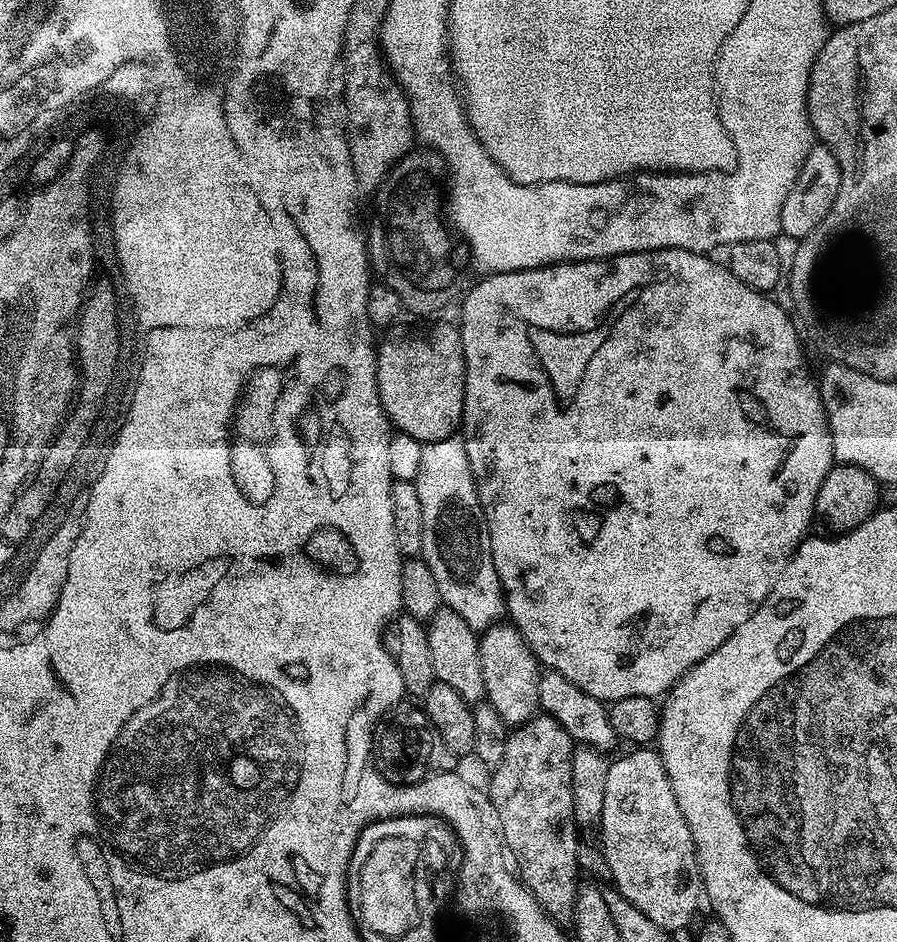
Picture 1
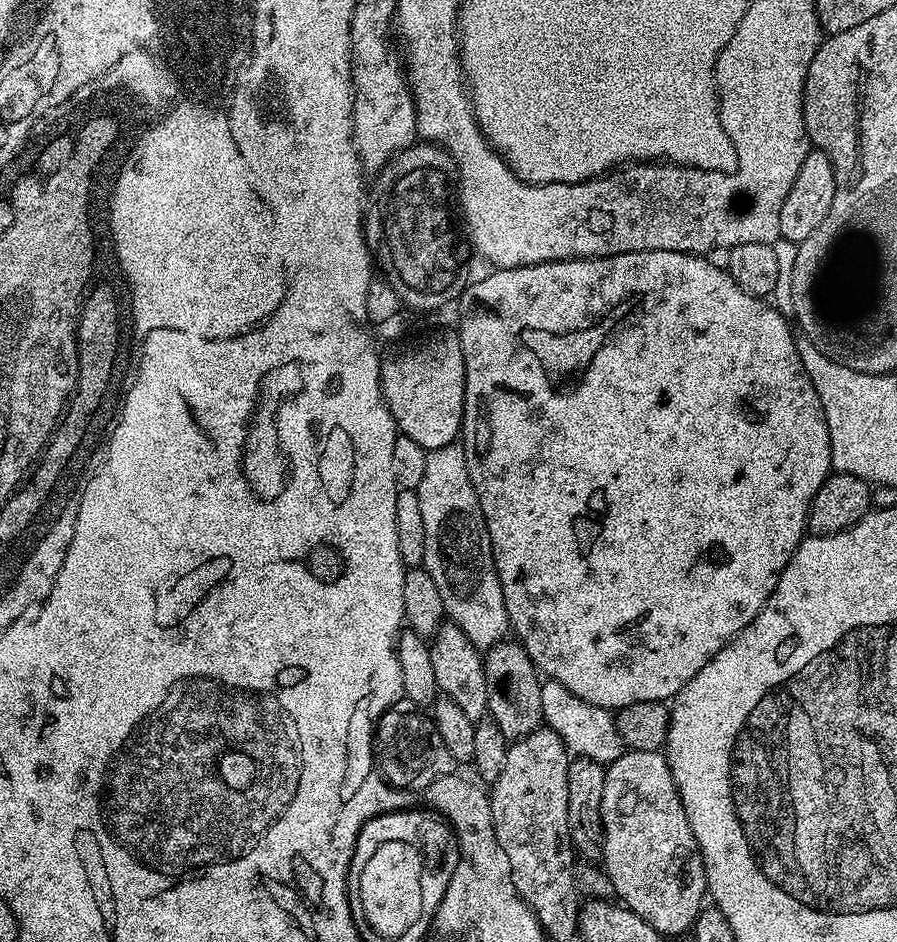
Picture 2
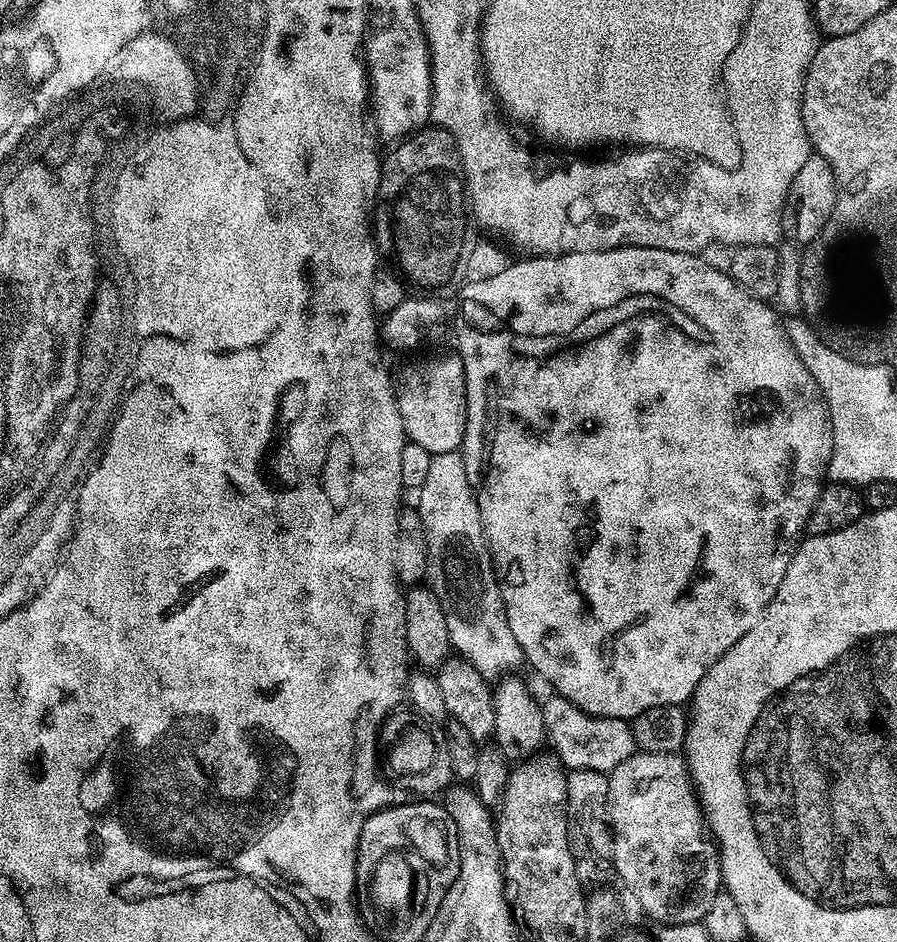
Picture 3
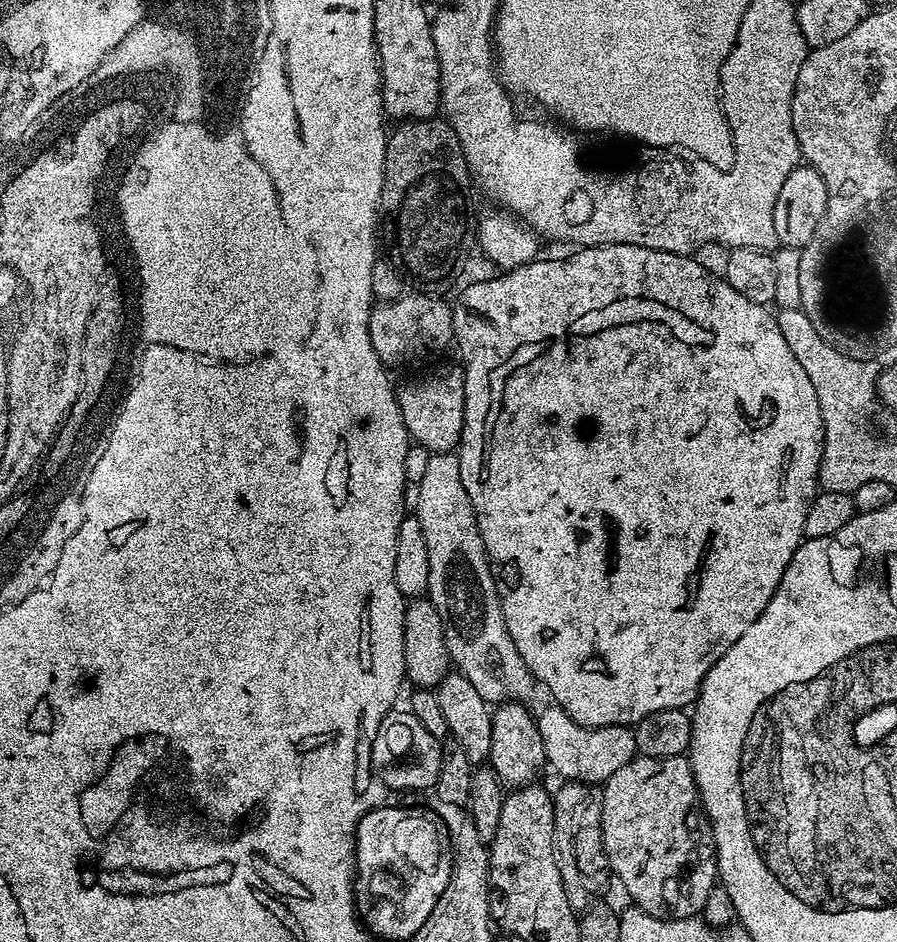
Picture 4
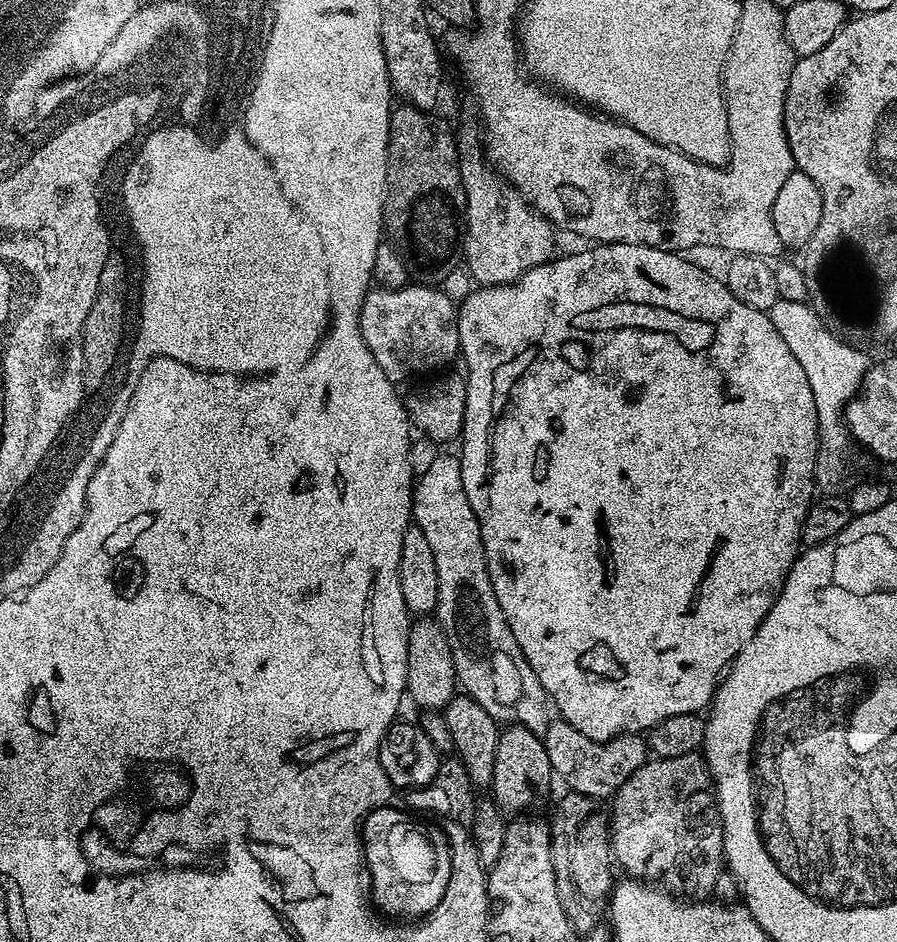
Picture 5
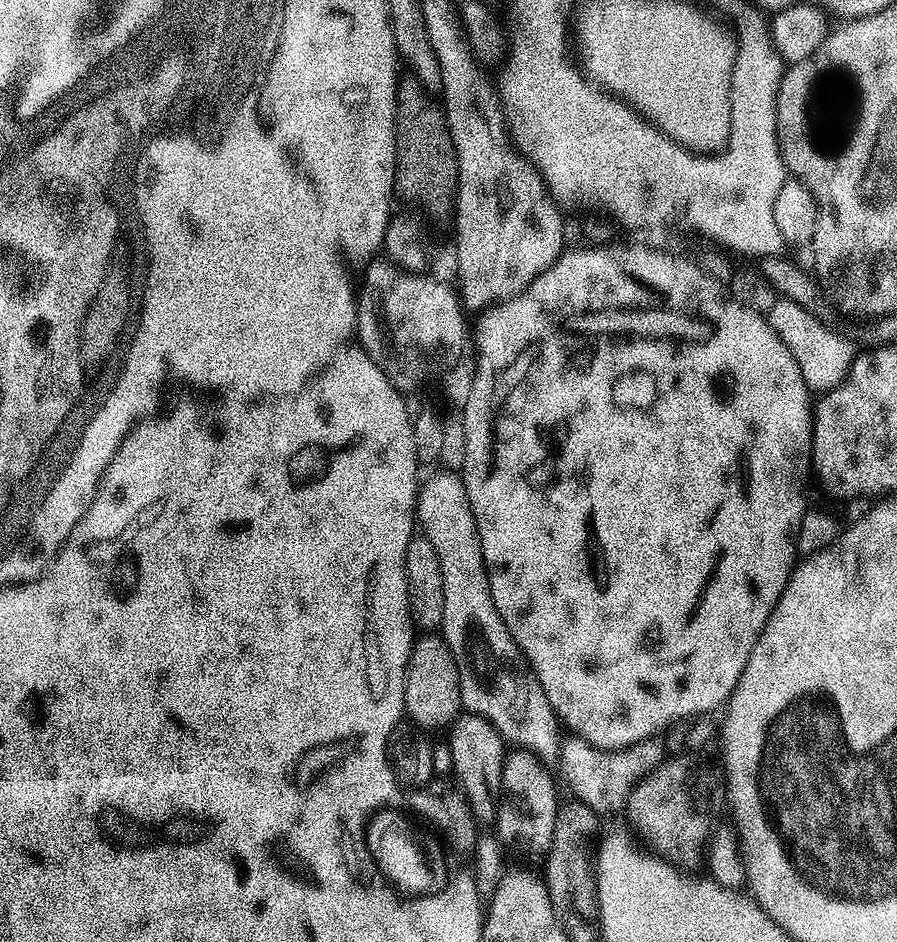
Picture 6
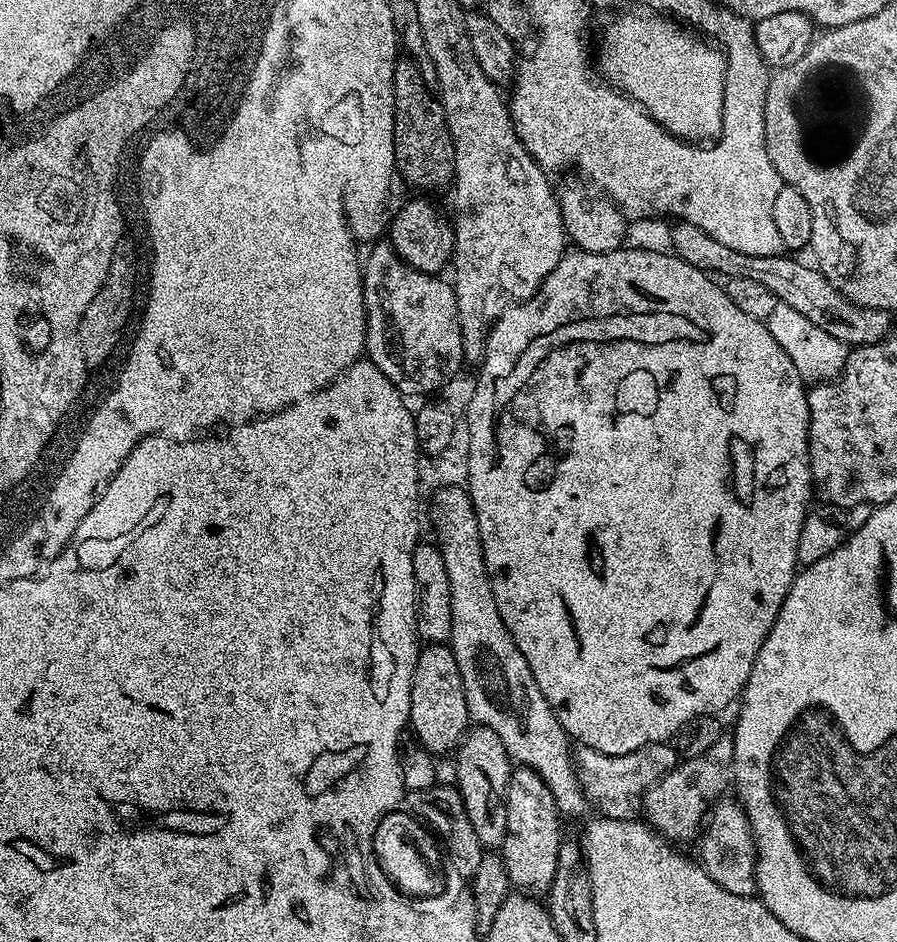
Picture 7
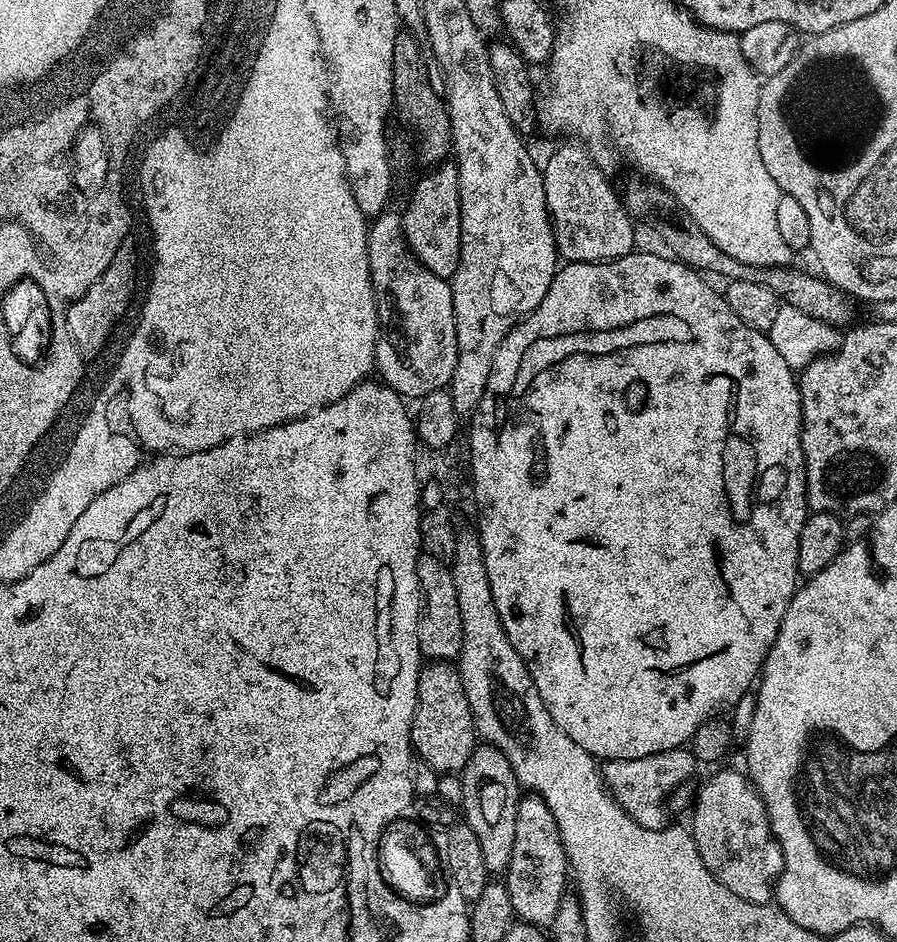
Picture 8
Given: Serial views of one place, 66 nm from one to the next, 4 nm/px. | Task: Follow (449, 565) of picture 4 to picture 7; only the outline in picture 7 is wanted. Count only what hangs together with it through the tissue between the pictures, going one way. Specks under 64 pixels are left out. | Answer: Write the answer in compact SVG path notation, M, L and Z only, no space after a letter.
M441 487L431 493L430 499L436 503L436 524L442 525L444 553L452 575L450 647L462 674L469 717L476 724L494 730L517 765L533 768L542 777L565 817L580 816L589 803L576 776L570 748L568 752L570 737L552 713L538 682L534 682L534 674L526 658L522 658L520 648L514 646L502 614L498 614L488 564L478 563L480 547L476 545L476 537L480 535L480 527L474 518L474 500L463 500L464 491L463 487L452 487L445 492Z

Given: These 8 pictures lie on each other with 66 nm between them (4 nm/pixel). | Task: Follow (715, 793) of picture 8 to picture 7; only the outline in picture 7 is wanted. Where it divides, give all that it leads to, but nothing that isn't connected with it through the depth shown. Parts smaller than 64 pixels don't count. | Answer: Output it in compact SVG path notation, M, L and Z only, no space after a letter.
M721 799L711 809L698 840L698 860L706 874L710 874L710 878L722 886L722 890L730 890L730 894L739 896L755 897L756 839L752 837L752 827L743 807L735 799L732 800Z

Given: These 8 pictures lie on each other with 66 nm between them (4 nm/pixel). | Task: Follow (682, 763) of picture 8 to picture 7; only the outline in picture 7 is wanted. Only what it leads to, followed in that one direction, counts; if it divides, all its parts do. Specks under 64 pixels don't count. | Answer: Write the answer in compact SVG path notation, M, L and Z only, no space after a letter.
M671 743L647 744L630 754L602 754L593 748L577 747L574 752L576 776L584 787L588 803L610 820L631 820L641 811L644 793L678 763Z

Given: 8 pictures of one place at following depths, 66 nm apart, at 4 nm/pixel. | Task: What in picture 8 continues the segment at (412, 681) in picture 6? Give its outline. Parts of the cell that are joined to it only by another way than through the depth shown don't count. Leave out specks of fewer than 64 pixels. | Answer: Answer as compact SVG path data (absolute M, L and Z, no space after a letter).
M428 662L419 669L416 683L416 713L412 723L415 755L438 774L463 772L470 754L478 747L476 723L472 721L470 702L462 686L459 667L452 662Z

